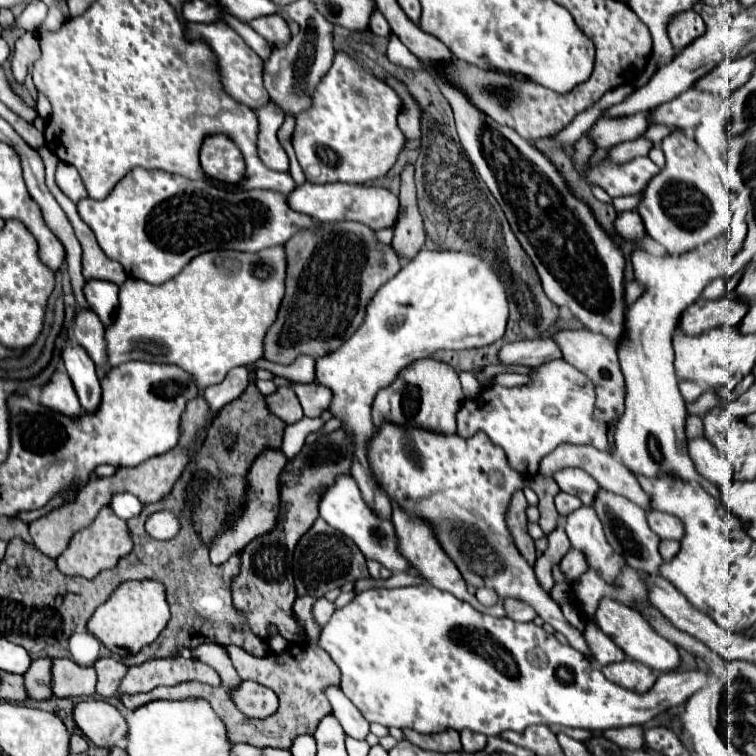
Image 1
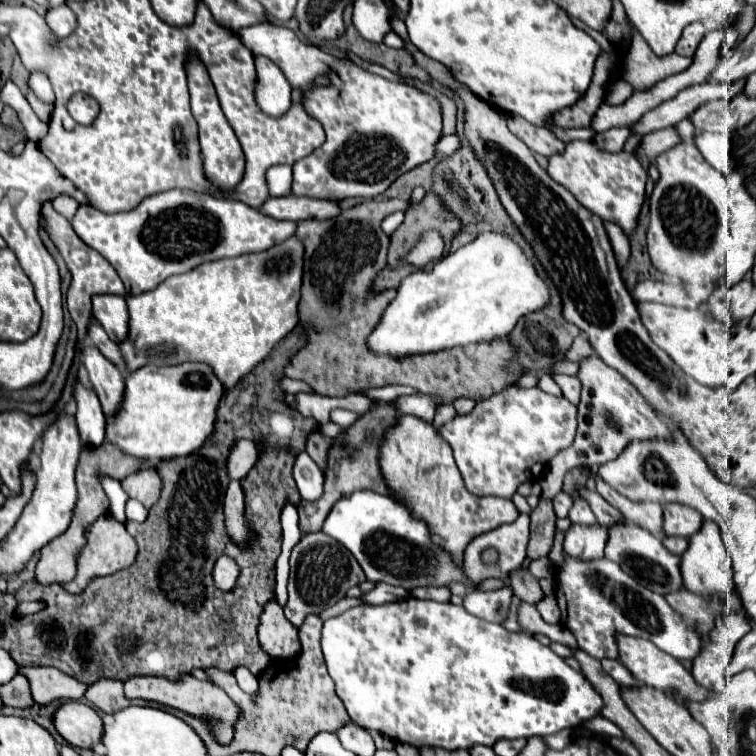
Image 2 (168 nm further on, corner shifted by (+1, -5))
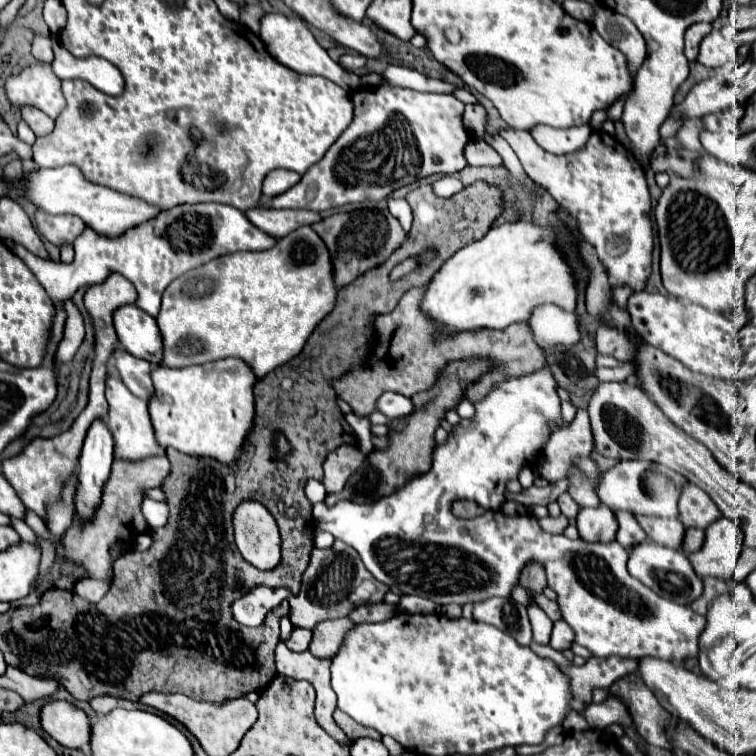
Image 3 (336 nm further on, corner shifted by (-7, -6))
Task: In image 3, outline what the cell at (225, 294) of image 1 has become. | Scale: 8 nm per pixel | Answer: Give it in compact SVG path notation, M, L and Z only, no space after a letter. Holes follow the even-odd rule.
M299 227L285 235L269 251L239 251L217 257L197 269L177 277L163 293L157 327L163 337L161 367L189 367L209 361L239 357L249 365L255 377L265 377L277 365L297 355L315 325L333 309L337 289L331 281L331 261L325 243L311 227Z

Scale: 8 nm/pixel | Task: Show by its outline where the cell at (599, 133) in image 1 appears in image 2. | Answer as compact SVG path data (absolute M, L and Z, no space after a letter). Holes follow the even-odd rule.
M735 80L733 84L713 84L703 82L689 86L681 90L675 98L667 100L665 104L659 104L657 108L645 112L645 116L633 124L635 134L649 134L667 126L675 126L677 122L691 116L699 106L711 102L711 100L723 100L733 98L739 92L743 92L745 80Z

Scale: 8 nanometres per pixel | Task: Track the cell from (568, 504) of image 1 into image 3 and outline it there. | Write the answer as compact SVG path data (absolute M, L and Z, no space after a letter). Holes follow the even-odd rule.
M563 493L559 499L557 499L557 503L559 503L559 507L561 507L561 513L565 515L565 517L569 517L569 519L573 519L573 517L577 517L577 513L579 513L579 507L577 507L577 503L569 497L569 493Z

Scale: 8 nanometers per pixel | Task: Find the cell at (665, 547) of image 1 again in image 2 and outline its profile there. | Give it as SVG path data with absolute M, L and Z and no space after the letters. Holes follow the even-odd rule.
M665 536L665 538L663 538L663 544L665 544L665 548L667 548L671 554L681 556L681 554L685 552L689 540L685 540L685 538L681 538L681 536Z

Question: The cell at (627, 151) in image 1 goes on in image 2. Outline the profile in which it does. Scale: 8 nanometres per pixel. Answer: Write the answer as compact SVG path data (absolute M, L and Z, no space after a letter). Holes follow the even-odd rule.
M671 126L671 128L663 128L663 130L647 134L643 138L643 144L639 146L637 152L643 154L643 156L647 156L653 162L661 152L665 152L665 150L669 150L669 148L681 144L681 142L683 142L683 138L679 136L677 128Z

